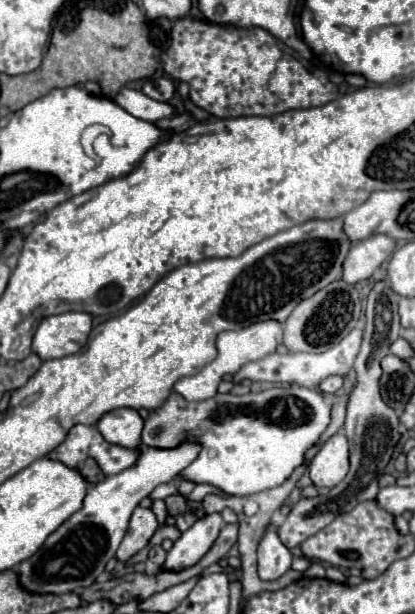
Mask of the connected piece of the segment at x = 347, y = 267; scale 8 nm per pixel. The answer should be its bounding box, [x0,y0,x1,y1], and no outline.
[341,234,395,284]

